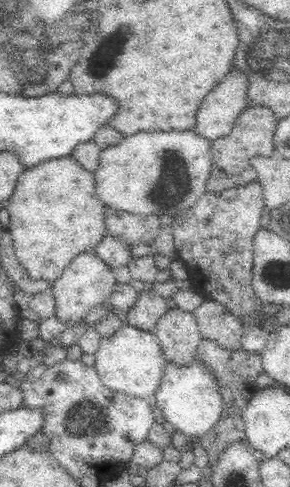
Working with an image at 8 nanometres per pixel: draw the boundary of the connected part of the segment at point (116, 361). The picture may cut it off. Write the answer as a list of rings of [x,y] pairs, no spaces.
[[[130,324],[114,333],[102,335],[98,350],[95,352],[95,360],[94,368],[105,386],[147,400],[153,400],[158,392],[168,361],[160,341],[152,331],[135,328]]]

